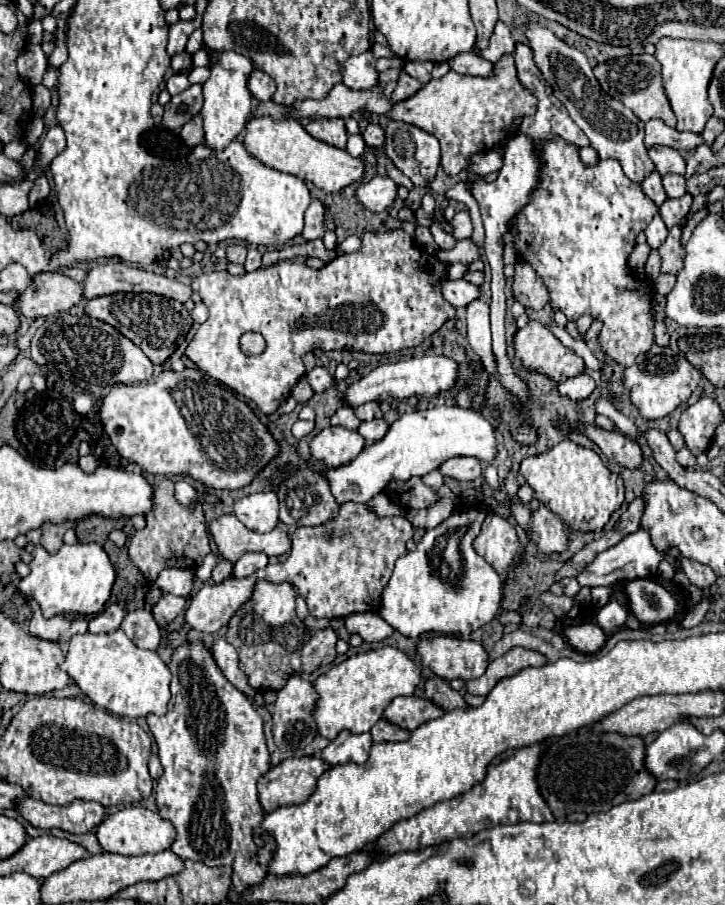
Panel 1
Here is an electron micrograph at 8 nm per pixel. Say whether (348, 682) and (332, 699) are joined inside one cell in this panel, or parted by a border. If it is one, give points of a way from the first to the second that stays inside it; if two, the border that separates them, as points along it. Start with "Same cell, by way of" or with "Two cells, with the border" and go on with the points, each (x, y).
Same cell, by way of (347, 697)

